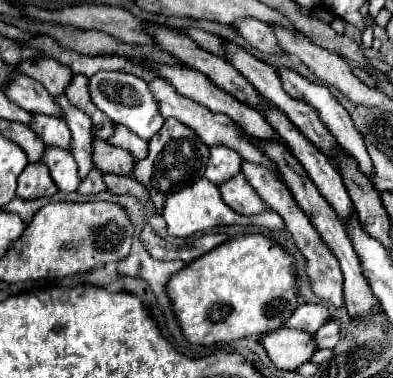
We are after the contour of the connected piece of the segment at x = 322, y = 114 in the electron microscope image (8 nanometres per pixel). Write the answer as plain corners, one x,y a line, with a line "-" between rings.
282,70
282,72
280,72
280,78
282,78
282,84
284,84
284,90
286,90
292,98
306,102
306,104
318,114
320,122
330,130
330,134
336,138
336,142
338,142
348,154
352,154
352,156
356,158
360,172
362,172
362,174
370,172
370,156
366,156
366,150
364,150
364,144
362,144
362,134
354,128
354,122
350,120
348,112
334,100
334,96
330,94
330,90
328,90
326,86
322,86
322,84
314,84
314,82
302,78
302,76
296,74
294,70

